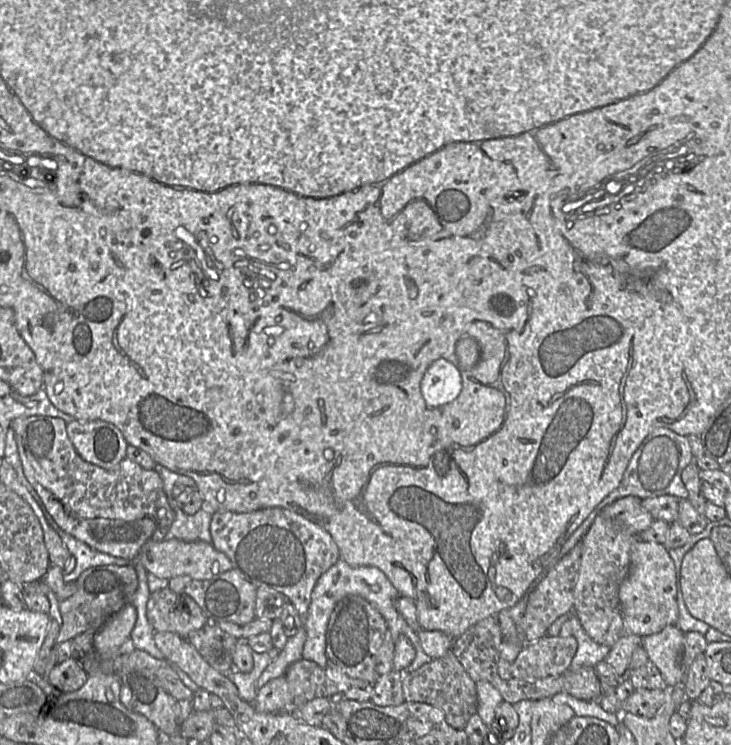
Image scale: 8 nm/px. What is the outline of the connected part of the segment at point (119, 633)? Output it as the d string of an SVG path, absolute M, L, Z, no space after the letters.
M127 605L108 620L94 636L94 648L104 659L117 657L122 644L130 639L137 620L133 605Z

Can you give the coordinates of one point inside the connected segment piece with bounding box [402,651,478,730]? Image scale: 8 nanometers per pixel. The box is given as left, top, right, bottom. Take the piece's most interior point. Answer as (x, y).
(443, 683)

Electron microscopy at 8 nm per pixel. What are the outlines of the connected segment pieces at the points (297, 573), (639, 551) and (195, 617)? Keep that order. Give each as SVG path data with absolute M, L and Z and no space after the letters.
M266 508L250 513L213 513L210 533L213 547L230 559L235 570L255 587L269 588L288 597L302 618L309 611L311 595L319 578L340 559L339 549L326 530L284 508Z
M636 539L630 556L630 570L619 588L622 615L621 636L640 637L660 632L669 625L676 625L679 617L677 604L677 575L668 549L655 542Z
M169 588L151 594L147 617L155 632L176 633L185 639L210 623L190 596L175 593Z

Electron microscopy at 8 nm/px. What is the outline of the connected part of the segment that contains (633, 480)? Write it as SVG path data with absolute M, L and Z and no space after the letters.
M668 428L654 429L633 454L620 485L596 506L576 531L568 538L562 546L559 556L555 558L555 563L558 563L581 541L604 507L614 503L620 498L636 496L643 500L661 495L672 495L680 499L687 499L688 491L682 482L681 473L692 461L694 461L694 457L686 436L679 435Z

